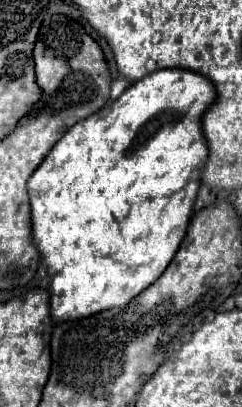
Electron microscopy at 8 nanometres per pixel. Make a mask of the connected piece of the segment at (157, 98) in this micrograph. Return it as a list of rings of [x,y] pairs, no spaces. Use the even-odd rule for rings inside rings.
[[[159,69],[151,75],[139,79],[135,85],[129,85],[127,91],[115,101],[109,101],[105,107],[101,107],[91,117],[75,123],[47,153],[47,157],[41,161],[41,165],[33,171],[33,175],[27,181],[27,193],[31,203],[31,237],[33,243],[41,255],[41,263],[47,269],[49,275],[49,305],[51,305],[51,317],[55,321],[71,321],[71,319],[85,319],[99,311],[107,311],[113,307],[127,307],[141,291],[145,291],[159,275],[167,269],[169,261],[173,259],[179,243],[185,237],[187,223],[191,217],[193,201],[197,197],[199,189],[199,175],[207,161],[207,143],[201,133],[201,115],[213,103],[215,89],[211,81],[203,75],[195,75],[193,71],[183,69]]]

